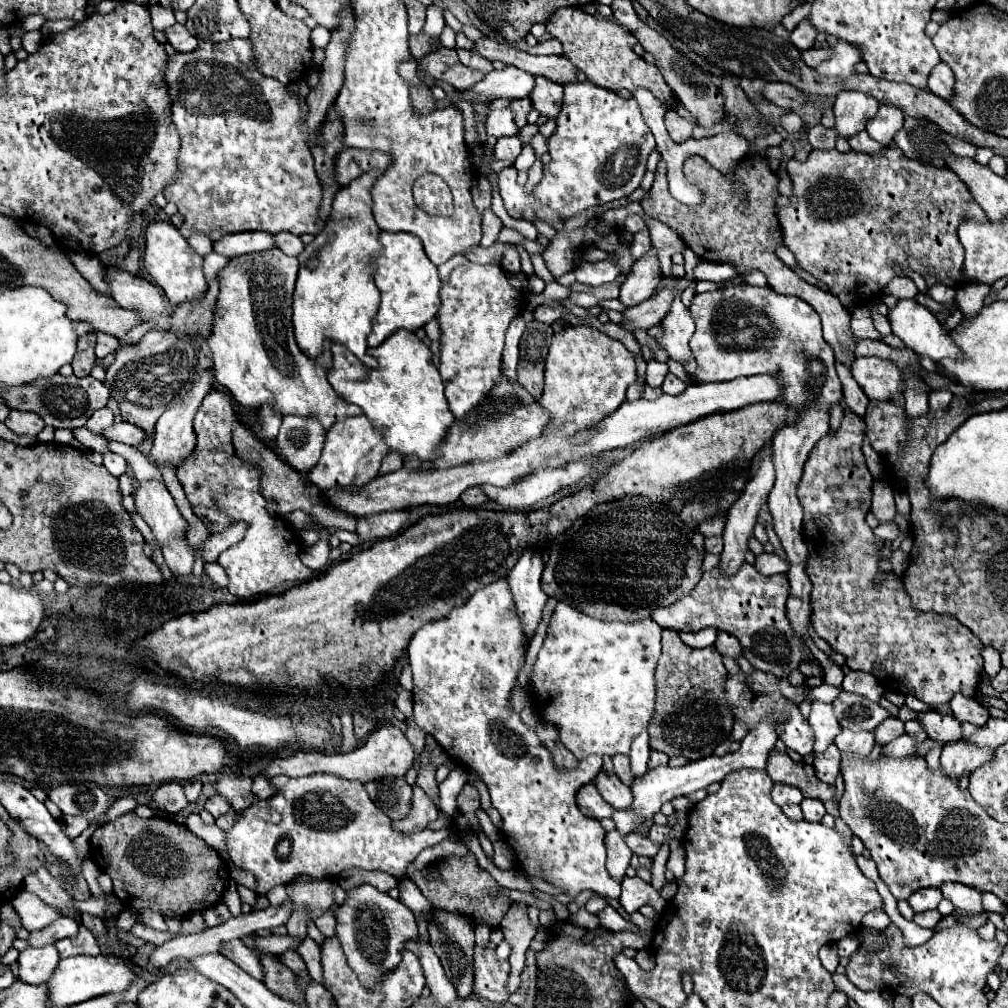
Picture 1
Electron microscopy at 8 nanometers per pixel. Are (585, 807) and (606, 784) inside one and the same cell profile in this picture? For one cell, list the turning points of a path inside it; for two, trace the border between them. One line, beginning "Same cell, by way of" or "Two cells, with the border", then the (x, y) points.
Two cells, with the border (594, 782), (596, 789), (598, 789), (600, 795), (602, 795), (602, 797), (604, 798), (604, 801), (607, 801), (615, 810)

